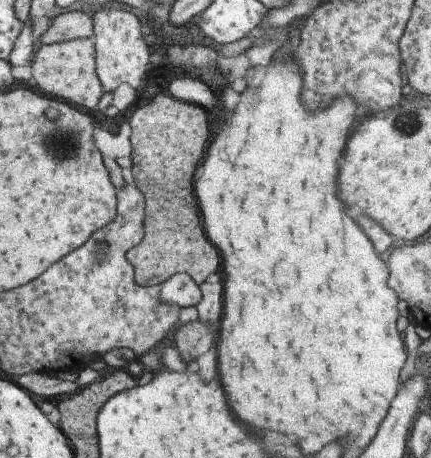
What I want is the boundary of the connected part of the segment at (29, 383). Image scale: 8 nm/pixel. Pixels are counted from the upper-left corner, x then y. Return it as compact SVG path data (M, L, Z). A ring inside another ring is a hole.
M30 372L17 377L17 384L21 384L28 393L37 394L48 400L48 398L59 398L65 394L73 394L79 387L75 381L61 380L51 373Z

